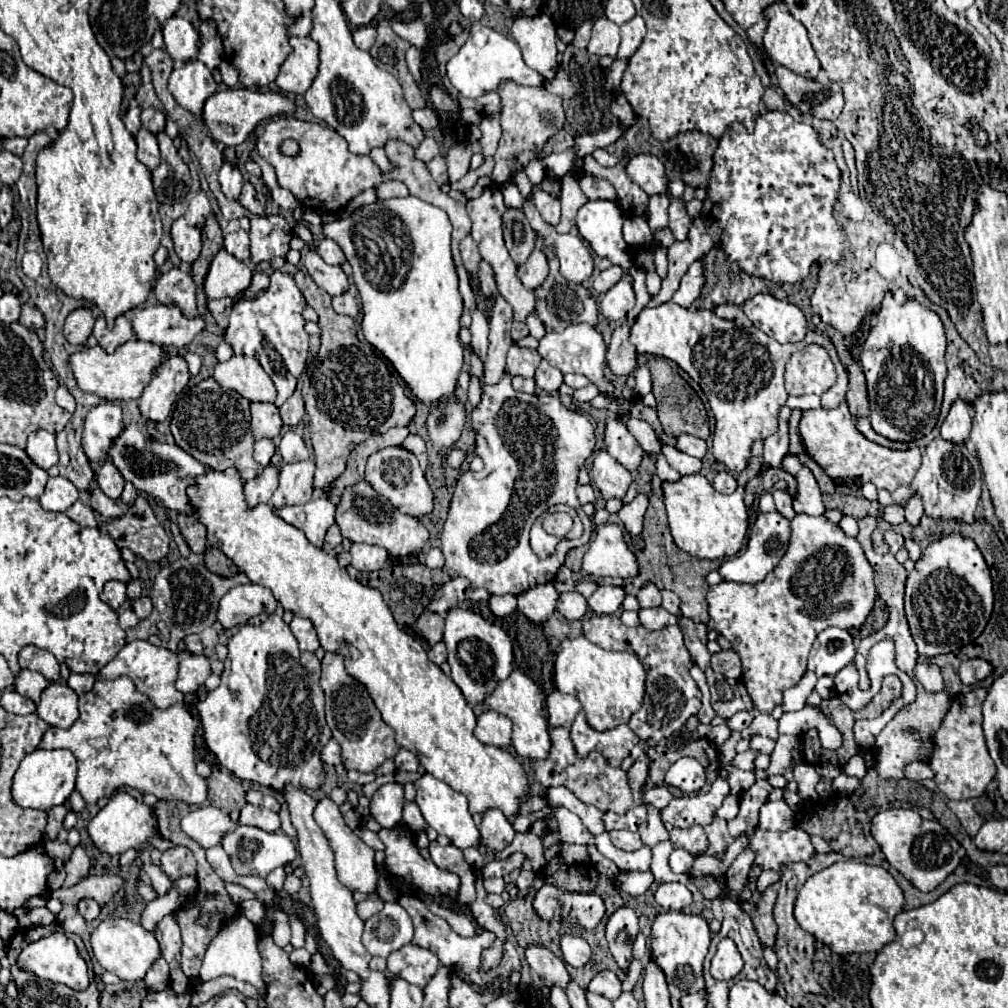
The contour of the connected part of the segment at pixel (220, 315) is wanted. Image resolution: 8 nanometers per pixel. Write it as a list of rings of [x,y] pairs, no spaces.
[[[230,297],[208,301],[208,311],[212,313],[214,321],[216,321],[216,323],[218,323],[218,327],[222,327],[222,329],[226,329],[226,325],[228,325],[230,309],[232,309],[232,299],[230,299]]]

